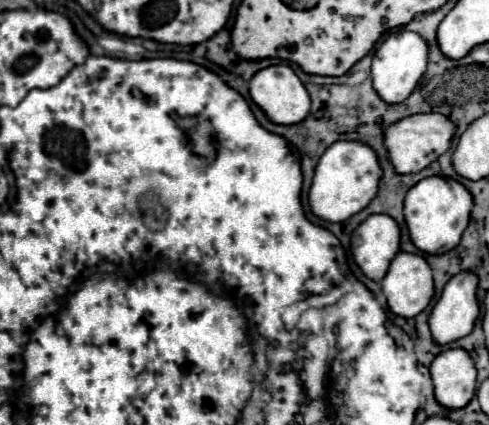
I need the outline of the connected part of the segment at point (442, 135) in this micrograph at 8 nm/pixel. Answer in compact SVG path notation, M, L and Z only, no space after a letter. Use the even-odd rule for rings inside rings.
M424 113L424 115L410 115L384 131L384 143L390 151L390 161L398 173L420 173L424 167L434 163L440 155L450 149L452 137L456 133L456 125L450 117L442 113Z

